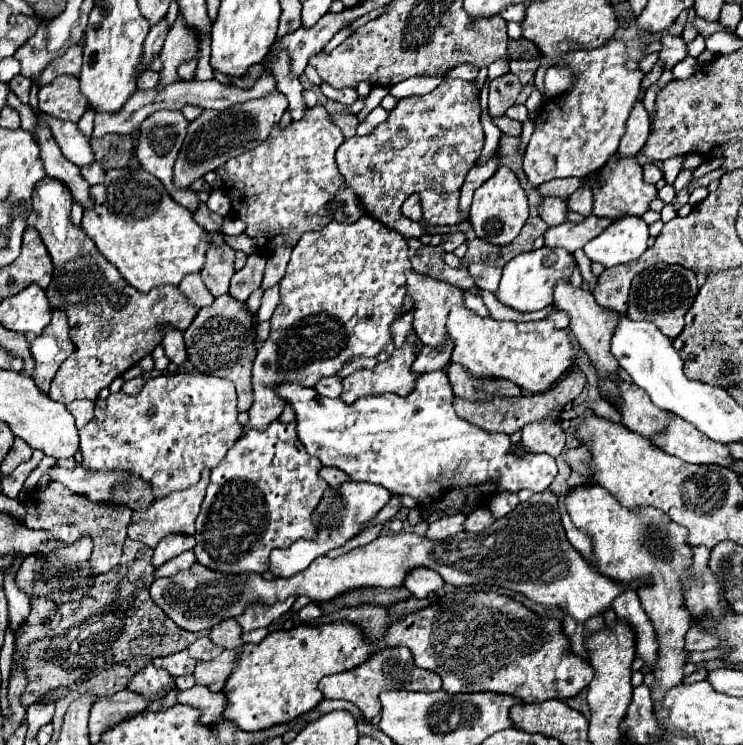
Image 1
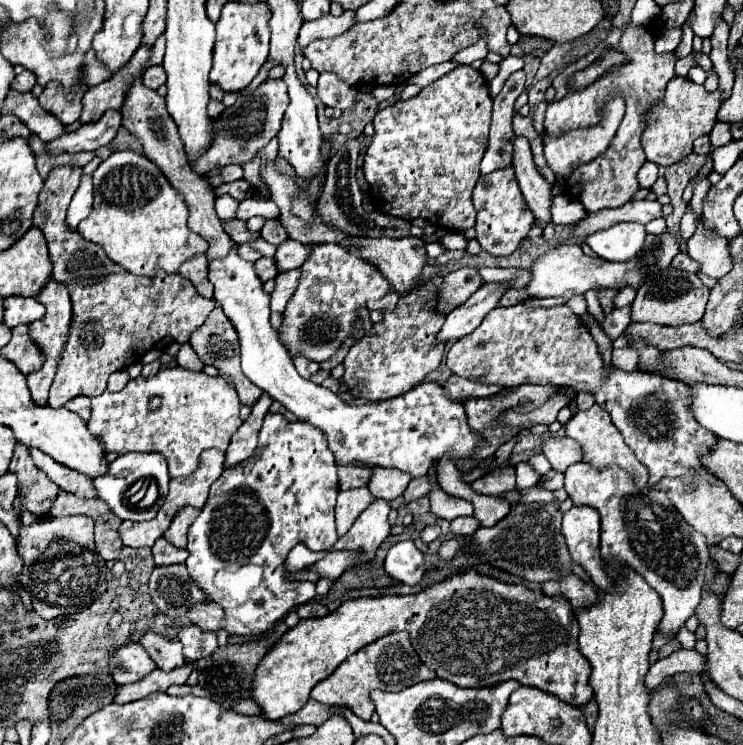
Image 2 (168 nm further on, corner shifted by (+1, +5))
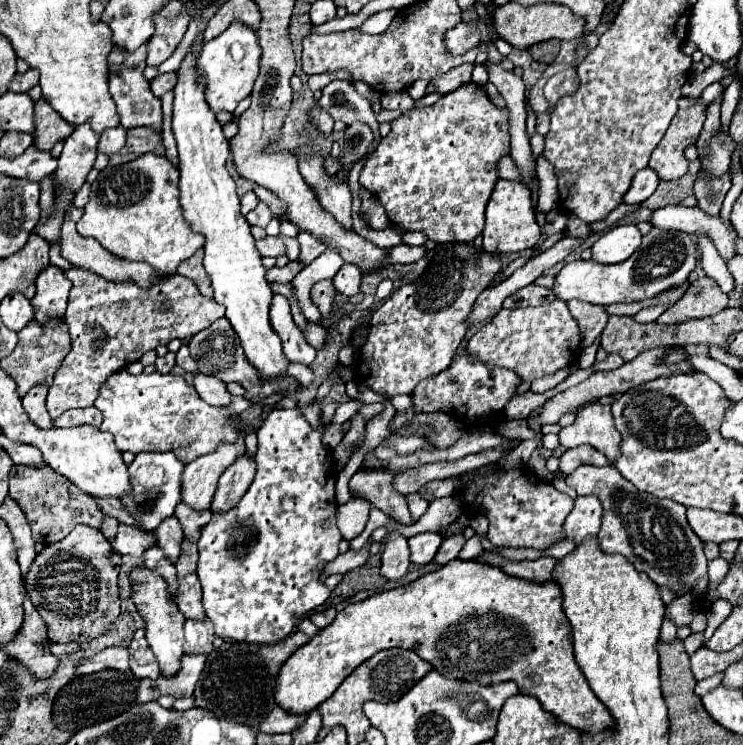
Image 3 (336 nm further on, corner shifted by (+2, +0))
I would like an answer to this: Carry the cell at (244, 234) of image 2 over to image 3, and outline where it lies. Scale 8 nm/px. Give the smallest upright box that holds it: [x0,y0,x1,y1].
[257,236,287,256]

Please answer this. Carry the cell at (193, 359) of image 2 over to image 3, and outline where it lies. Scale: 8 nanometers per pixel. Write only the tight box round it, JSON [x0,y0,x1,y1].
[195,374,231,406]

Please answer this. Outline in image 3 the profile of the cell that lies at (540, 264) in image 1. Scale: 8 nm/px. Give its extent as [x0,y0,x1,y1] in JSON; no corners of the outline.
[553,226,699,306]

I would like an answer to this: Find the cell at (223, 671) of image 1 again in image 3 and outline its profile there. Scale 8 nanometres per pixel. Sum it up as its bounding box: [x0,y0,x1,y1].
[195,632,311,728]

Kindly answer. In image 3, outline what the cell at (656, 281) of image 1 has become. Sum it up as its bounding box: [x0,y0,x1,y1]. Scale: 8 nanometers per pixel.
[657,278,727,324]

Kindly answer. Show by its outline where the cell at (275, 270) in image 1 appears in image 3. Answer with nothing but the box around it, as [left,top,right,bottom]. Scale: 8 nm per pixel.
[299,232,327,266]

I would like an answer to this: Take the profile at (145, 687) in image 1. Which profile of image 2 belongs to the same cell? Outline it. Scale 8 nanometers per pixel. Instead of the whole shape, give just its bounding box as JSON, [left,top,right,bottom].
[110,643,156,685]

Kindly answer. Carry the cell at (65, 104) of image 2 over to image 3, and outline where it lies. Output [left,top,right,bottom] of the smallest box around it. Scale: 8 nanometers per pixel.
[35,98,73,150]

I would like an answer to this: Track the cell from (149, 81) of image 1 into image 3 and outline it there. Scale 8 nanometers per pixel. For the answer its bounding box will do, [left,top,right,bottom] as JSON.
[151,72,177,98]

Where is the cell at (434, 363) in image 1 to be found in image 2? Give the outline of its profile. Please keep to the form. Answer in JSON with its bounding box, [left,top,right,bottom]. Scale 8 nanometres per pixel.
[434,283,508,345]

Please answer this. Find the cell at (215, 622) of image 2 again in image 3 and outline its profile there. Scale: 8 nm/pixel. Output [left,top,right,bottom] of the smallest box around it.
[175,540,205,620]

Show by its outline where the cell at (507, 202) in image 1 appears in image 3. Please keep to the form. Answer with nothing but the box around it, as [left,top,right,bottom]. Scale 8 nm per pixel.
[483,180,541,252]

